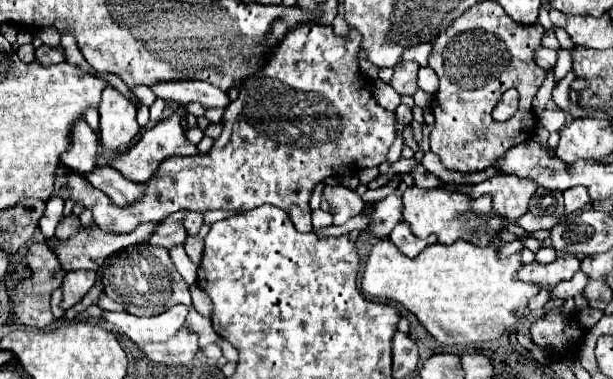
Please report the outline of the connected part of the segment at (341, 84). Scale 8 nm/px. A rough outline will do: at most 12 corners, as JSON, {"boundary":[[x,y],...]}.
{"boundary":[[300,24],[240,84],[208,154],[166,158],[134,206],[84,176],[100,230],[178,210],[310,210],[376,168],[396,114],[360,34]]}

